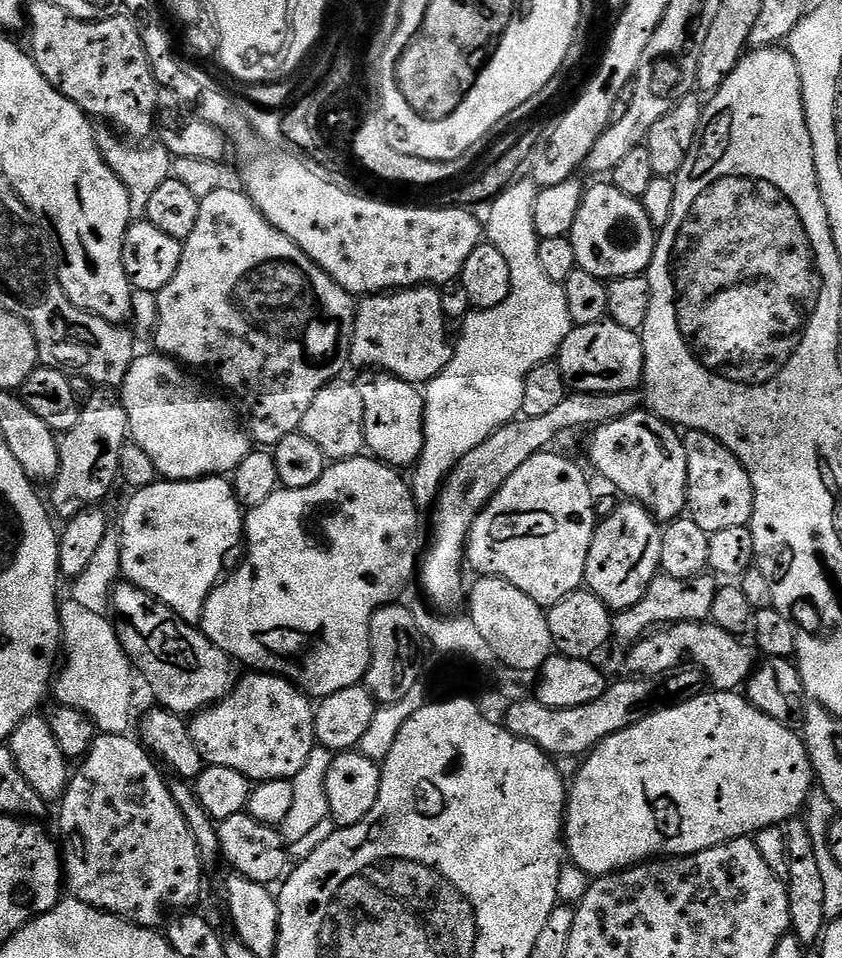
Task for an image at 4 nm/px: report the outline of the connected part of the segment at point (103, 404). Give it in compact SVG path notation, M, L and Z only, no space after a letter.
M101 387L93 392L96 393L88 401L83 401L78 422L58 440L60 465L50 484L50 508L57 517L69 518L87 508L103 505L112 483L118 480L118 454L129 439L126 410L113 389Z

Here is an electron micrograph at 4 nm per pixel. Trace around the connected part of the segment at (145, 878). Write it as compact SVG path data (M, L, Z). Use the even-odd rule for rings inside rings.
M100 734L97 735L95 742L90 746L88 753L75 765L68 781L68 788L64 792L64 799L59 801L58 804L58 808L60 808L58 847L62 857L64 884L67 891L68 888L72 891L69 892L71 899L81 900L82 903L89 904L92 908L128 920L131 924L153 930L159 929L165 923L166 914L173 910L188 910L193 907L191 904L200 896L200 872L202 873L200 855L198 854L198 846L194 842L194 834L190 834L190 826L186 826L186 818L182 818L182 810L178 810L178 804L174 802L172 797L169 781L167 779L164 781L163 775L165 776L165 773L162 771L161 765L157 763L152 753L140 743L135 735Z

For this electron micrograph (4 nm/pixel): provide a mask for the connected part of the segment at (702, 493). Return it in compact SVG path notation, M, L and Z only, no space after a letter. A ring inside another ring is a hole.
M691 430L683 433L686 450L687 515L709 534L733 526L749 527L754 514L754 486L742 462L718 438Z

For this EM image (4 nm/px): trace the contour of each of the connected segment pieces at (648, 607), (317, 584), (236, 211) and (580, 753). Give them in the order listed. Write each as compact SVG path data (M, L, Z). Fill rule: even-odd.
M658 574L650 582L646 594L642 594L639 602L629 608L619 609L613 615L612 636L620 639L624 646L628 646L661 626L707 621L711 617L711 606L714 604L717 589L717 581L708 574L694 578L670 578Z
M361 454L355 456L353 460L338 460L329 463L324 469L322 478L318 478L318 482L314 482L314 486L306 486L305 488L286 488L281 487L274 494L270 494L270 498L266 498L266 502L262 502L262 506L254 506L253 508L247 509L246 515L244 517L244 534L242 537L243 543L246 545L248 543L248 553L244 556L244 561L237 566L236 569L229 571L227 575L221 579L220 583L212 589L212 593L206 598L204 603L204 613L200 615L199 629L204 633L204 637L208 639L214 646L218 646L222 651L232 657L233 661L245 664L245 669L255 670L258 672L270 672L278 676L284 677L285 680L292 681L297 688L303 688L305 692L308 693L309 697L312 698L323 698L334 694L338 690L343 688L355 688L357 685L363 681L364 676L368 672L368 667L370 666L370 642L368 641L368 623L370 618L376 612L377 608L384 607L385 604L393 603L405 591L408 579L413 579L414 573L418 568L418 552L416 556L416 535L420 532L420 516L421 513L418 511L416 506L416 500L412 497L412 490L407 479L404 480L399 471L393 468L391 464L384 463L383 460L377 460L368 454Z
M221 186L214 190L214 194L206 194L206 198L200 200L198 206L198 223L194 225L194 230L182 241L182 262L178 262L178 274L166 282L166 286L161 292L156 293L158 302L158 322L154 333L154 344L157 344L159 351L165 356L171 356L173 360L181 365L192 368L205 368L208 372L213 372L234 395L240 399L239 407L248 411L246 416L246 428L253 441L260 446L275 446L286 438L286 434L294 434L300 431L302 414L306 414L306 406L314 400L314 394L322 390L332 380L341 379L345 375L344 367L347 369L350 364L350 346L352 345L352 335L354 334L354 322L356 321L356 304L354 298L326 270L322 270L314 263L310 257L303 252L282 230L270 226L266 218L254 206L254 202L239 187L228 188Z
M627 678L609 683L607 690L594 703L573 708L551 708L542 706L535 698L513 700L507 705L508 713L502 723L510 734L534 742L542 751L553 758L560 756L583 757L600 741L626 730L631 724L648 715L656 700L657 681L652 678Z

